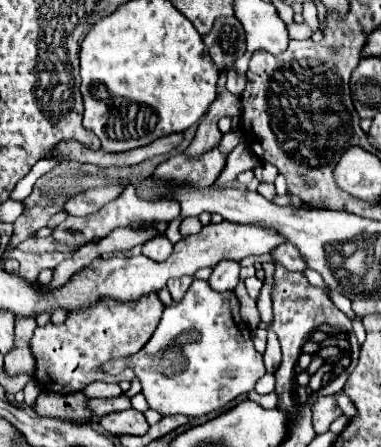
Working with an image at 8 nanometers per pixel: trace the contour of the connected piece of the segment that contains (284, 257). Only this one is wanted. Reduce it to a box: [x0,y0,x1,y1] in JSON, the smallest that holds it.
[270,244,306,272]

